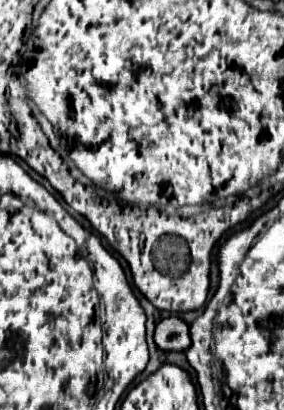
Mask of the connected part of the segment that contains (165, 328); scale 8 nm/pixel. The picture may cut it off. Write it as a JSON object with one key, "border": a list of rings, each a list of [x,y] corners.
{"border":[[[178,316],[164,318],[164,320],[156,326],[154,340],[156,340],[158,348],[160,348],[160,350],[166,350],[166,352],[186,350],[186,346],[192,344],[190,326],[188,326],[182,318],[178,318]]]}

